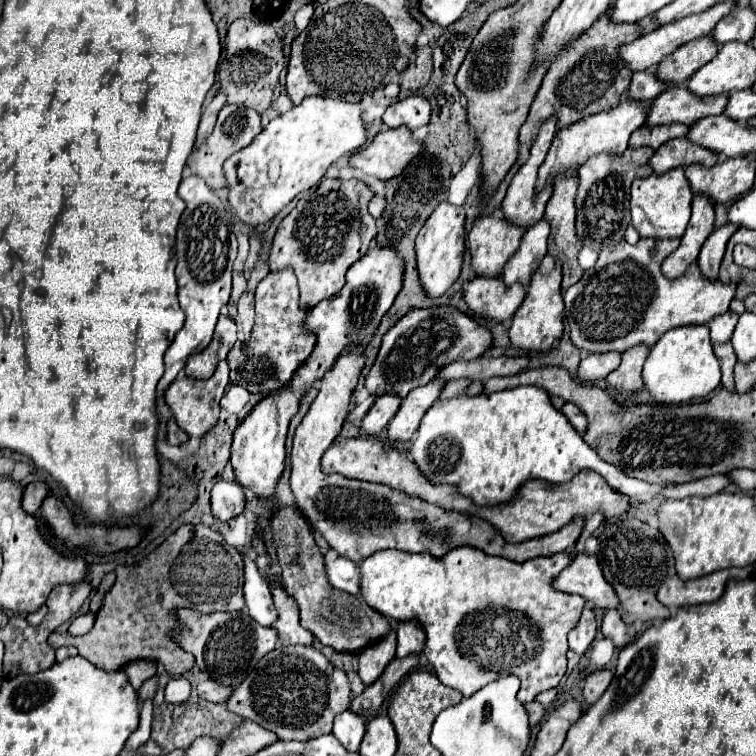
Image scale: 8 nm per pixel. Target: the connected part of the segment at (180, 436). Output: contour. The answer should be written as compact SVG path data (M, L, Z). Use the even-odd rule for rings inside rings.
M169 418L169 420L167 420L167 442L179 446L179 444L183 444L187 438L189 438L189 436L187 436L185 432L181 432L181 428L175 424L175 418Z

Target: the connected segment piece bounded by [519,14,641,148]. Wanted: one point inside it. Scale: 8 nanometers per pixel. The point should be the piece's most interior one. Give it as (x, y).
(589, 79)

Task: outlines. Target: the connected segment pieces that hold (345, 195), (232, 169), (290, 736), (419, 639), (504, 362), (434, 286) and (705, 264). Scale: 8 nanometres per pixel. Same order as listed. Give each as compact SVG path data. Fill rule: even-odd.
M323 178L323 182L307 190L297 206L281 220L273 238L269 268L293 268L301 288L299 306L303 310L311 310L321 300L335 296L345 284L349 266L365 256L369 240L377 234L375 218L367 210L371 198L373 192L363 180Z
M309 96L291 112L273 118L249 146L225 160L223 172L227 178L229 208L245 226L253 230L265 226L299 192L315 186L331 162L357 150L363 142L365 124L359 104Z
M279 646L263 656L251 676L235 688L227 708L275 732L281 740L311 740L331 734L333 718L349 708L349 694L345 672L333 668L315 646Z
M401 622L397 628L397 658L421 654L425 648L425 632L417 622Z
M483 356L473 362L457 360L441 372L437 372L435 380L459 380L459 378L469 378L473 382L485 382L493 376L513 376L519 370L523 370L529 364L527 358L509 358L509 356Z
M441 202L433 214L427 218L423 228L415 240L415 254L417 254L417 272L421 288L427 296L439 298L443 296L449 286L459 278L461 262L463 262L463 234L465 234L465 210L461 206L453 206L449 202Z
M725 224L719 230L715 230L703 244L697 264L701 268L701 274L709 280L717 280L719 276L719 266L721 266L721 258L725 254L725 244L727 240L733 236L737 228L733 228L733 224Z

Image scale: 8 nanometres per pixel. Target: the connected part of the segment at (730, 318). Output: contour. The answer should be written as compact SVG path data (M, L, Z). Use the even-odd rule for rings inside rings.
M725 312L721 316L715 316L711 322L709 322L709 330L711 330L711 342L713 344L725 344L731 340L733 336L733 330L737 326L737 320L739 316L735 312Z

